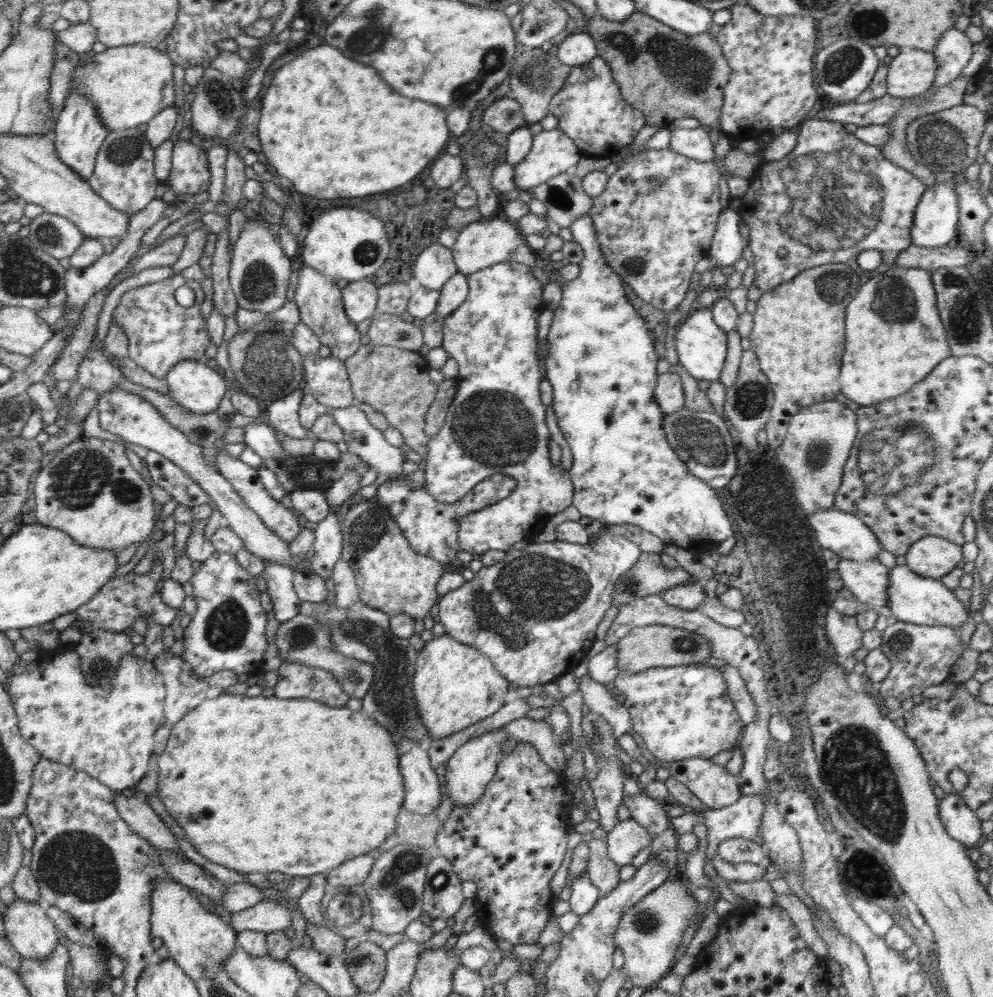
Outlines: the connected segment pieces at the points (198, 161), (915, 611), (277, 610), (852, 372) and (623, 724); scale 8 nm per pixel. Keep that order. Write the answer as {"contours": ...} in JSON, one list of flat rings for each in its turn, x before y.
{"contours":[[[177,141,172,154,172,170,165,182,176,196,207,191,210,172,206,151,190,141]],[[906,564,890,568,890,588,888,588,888,607,895,620,914,625,949,627,952,631,962,630,968,618,976,615,970,612,964,604,939,580,930,579,913,573]],[[264,562,262,576,267,583,267,592,273,604,274,618,286,622,297,616,303,600,294,592,293,576,295,571,278,562]],[[898,267,886,268,883,274,874,276,869,279,866,284,861,286,853,299,849,302,846,312,846,352,844,352,842,358,842,368,840,368,840,381,841,393,844,394,850,400,858,403,859,406,870,406,876,404,882,400,891,399,906,391,910,390,916,383,927,377,930,371,936,367,936,364,942,362,942,360,950,356,950,348,948,341,946,340,945,330,940,320,940,315,937,309,937,298,935,295,935,289,931,278,931,271,927,271,921,268,912,267]],[[590,674,580,678,579,690,584,697,585,711,600,714,612,726,614,736,628,734,632,729,630,714,623,704,617,702,613,694,606,690,605,685,595,682]]]}

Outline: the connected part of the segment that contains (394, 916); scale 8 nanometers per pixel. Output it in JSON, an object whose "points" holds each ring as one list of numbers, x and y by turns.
{"points":[[411,844,396,845,375,859,362,884,370,901,372,929,384,934,402,934,423,914,423,890,429,883,427,866,430,859,432,856,428,851]]}

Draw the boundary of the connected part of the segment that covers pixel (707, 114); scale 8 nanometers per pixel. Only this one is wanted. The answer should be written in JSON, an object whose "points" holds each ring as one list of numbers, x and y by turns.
{"points":[[638,11,628,16,628,20,624,22,612,22,598,15,586,17,586,20,589,27,586,32,596,41,598,55,610,65,612,77,620,87,622,98,644,113,646,124,669,128,676,118,696,118,710,131,720,132,723,90,725,84,728,84,732,69,721,46,710,32,688,36]]}

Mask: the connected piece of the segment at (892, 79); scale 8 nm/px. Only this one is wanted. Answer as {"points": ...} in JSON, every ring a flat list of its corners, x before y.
{"points":[[903,49,888,66,887,93,909,99,925,93,935,81,936,59,932,51]]}

